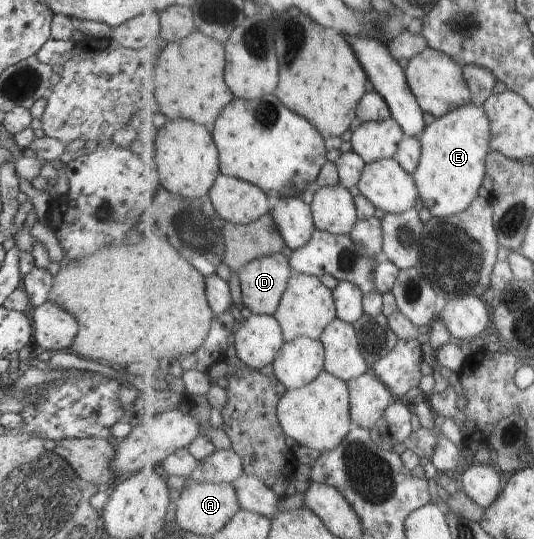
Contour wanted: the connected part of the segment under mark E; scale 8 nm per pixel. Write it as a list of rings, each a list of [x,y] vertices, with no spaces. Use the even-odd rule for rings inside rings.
[[[474,103],[436,119],[423,135],[424,154],[416,171],[421,199],[433,217],[446,218],[467,211],[487,181],[492,149],[492,119],[485,107]]]

